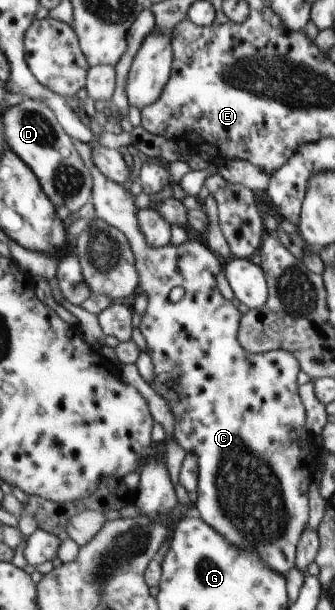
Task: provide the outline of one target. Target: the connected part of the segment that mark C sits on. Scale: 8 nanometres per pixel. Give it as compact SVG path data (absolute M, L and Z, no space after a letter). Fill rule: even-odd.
M80 140L76 146L95 176L92 202L97 217L124 231L136 252L137 269L141 275L139 293L145 293L148 298L139 328L153 361L153 383L150 386L167 401L173 413L177 443L185 453L197 457L198 486L193 498L196 516L229 539L229 543L253 549L271 571L285 575L295 563L295 547L305 531L309 513L307 491L313 473L319 469L319 456L313 453L316 442L307 429L307 409L301 404L297 392L300 361L287 350L249 352L239 339L239 309L215 287L213 275L221 271L215 253L197 243L193 234L181 245L169 243L163 247L151 247L141 233L137 196L130 192L130 188L109 179L95 165L95 147ZM175 287L183 287L185 291L176 303L169 299L169 293Z

